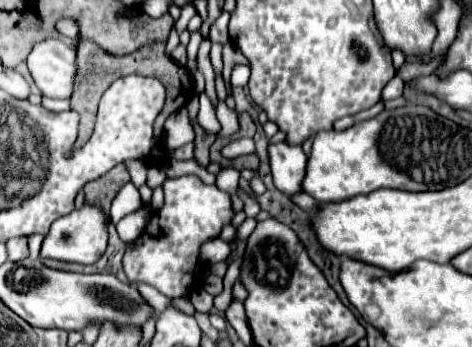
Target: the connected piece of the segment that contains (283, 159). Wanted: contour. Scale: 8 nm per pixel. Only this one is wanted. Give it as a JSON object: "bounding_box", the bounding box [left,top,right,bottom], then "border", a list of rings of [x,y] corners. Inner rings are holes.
{"bounding_box":[270,142,306,196],"border":[[[284,142],[270,144],[270,168],[274,184],[288,196],[302,192],[302,180],[306,176],[306,154],[300,146],[288,146]]]}

